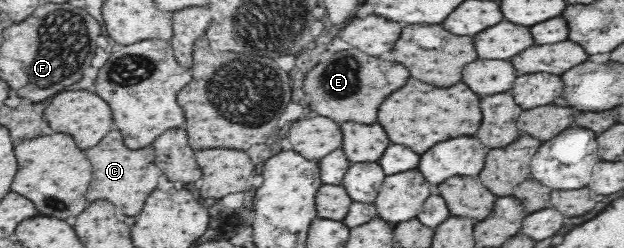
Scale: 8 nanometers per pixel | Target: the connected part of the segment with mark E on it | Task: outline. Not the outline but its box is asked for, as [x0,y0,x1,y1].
[296,44,410,124]

